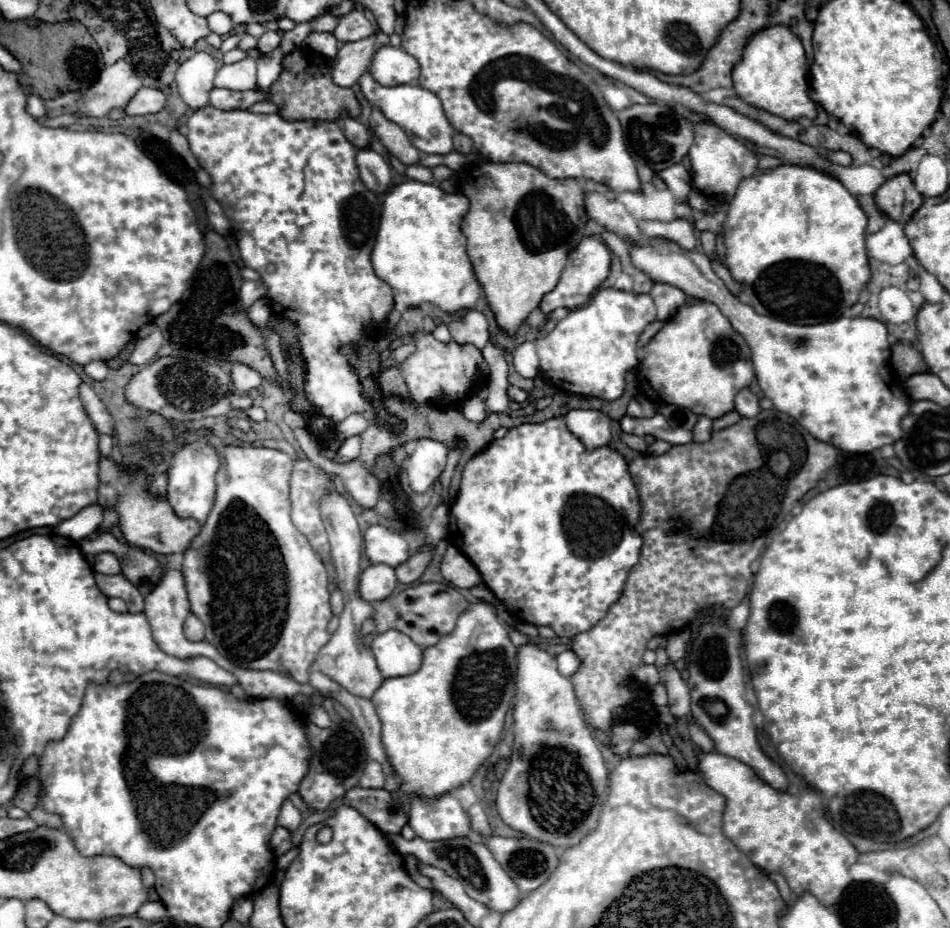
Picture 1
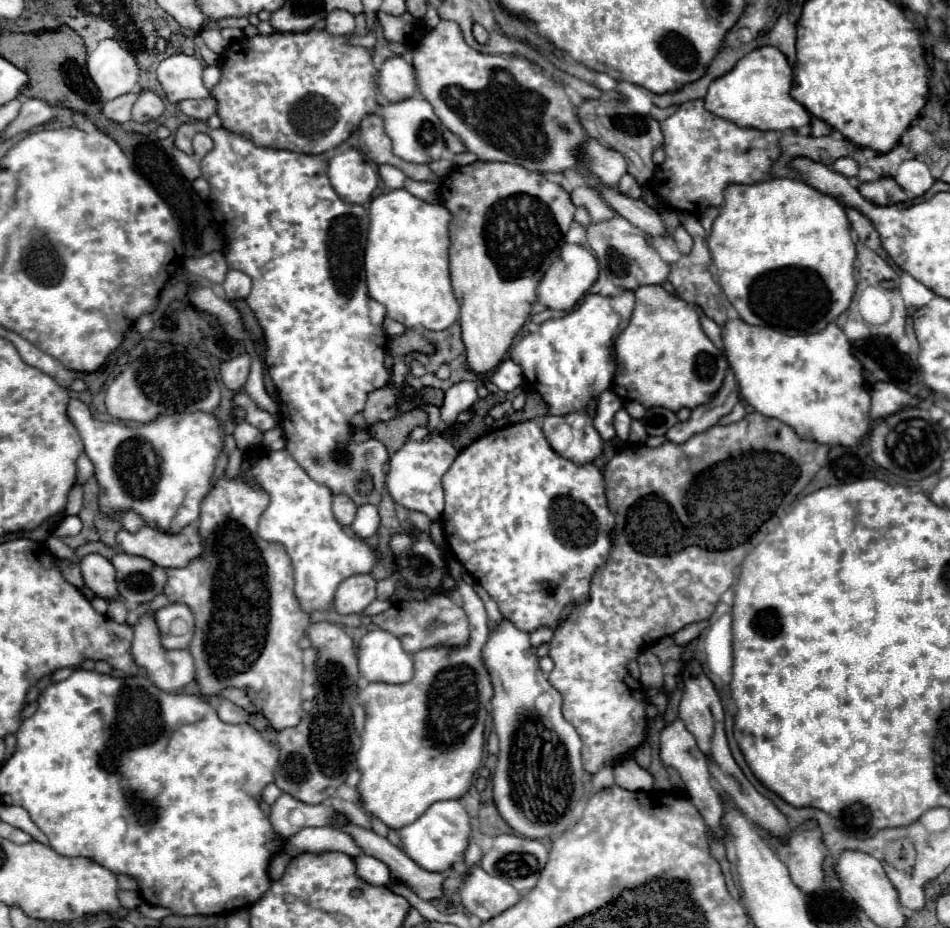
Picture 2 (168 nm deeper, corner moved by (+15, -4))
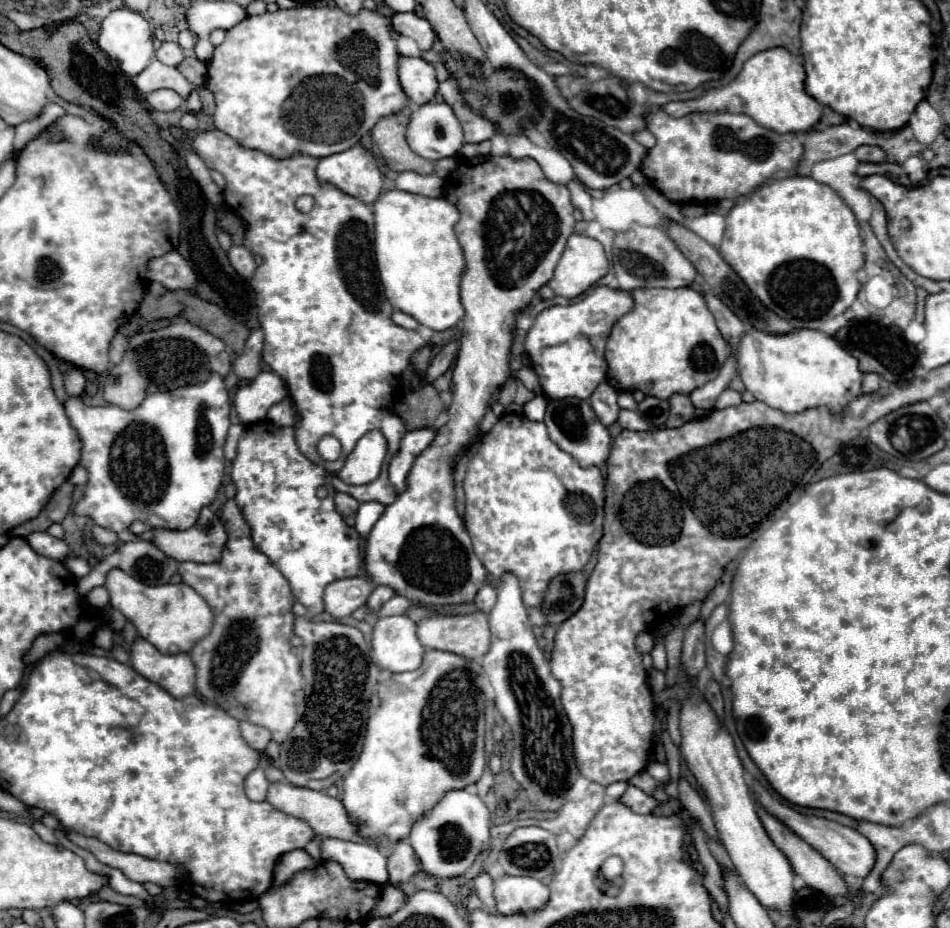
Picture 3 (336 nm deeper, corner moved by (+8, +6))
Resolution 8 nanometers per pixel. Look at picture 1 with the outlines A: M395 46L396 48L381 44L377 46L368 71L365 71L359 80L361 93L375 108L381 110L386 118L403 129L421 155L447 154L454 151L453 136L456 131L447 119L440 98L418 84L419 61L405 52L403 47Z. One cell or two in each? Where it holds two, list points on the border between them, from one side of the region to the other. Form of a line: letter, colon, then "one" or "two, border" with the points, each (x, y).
A: two, border (367, 71), (382, 85), (390, 86), (416, 82)

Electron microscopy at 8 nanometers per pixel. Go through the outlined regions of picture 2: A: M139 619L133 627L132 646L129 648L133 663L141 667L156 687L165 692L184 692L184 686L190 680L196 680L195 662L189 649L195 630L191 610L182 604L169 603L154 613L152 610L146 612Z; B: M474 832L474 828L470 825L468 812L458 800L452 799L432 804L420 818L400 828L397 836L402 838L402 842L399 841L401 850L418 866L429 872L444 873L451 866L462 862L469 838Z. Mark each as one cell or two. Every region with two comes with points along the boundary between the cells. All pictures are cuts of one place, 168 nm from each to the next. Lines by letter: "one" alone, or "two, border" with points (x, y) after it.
A: two, border (154, 613), (154, 619), (159, 628), (160, 642), (170, 650), (172, 648), (188, 649)
B: one

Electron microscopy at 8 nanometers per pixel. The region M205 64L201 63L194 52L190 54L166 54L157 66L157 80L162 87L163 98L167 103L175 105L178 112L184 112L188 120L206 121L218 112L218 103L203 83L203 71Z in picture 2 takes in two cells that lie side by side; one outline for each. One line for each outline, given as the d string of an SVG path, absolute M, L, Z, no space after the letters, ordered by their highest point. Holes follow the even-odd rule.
M194 52L190 54L166 54L157 66L157 80L162 87L163 98L172 105L183 100L203 99L211 95L203 83L205 64Z
M212 95L206 96L203 99L188 99L183 100L176 105L178 112L184 112L188 120L206 121L213 114L218 112L218 103Z

